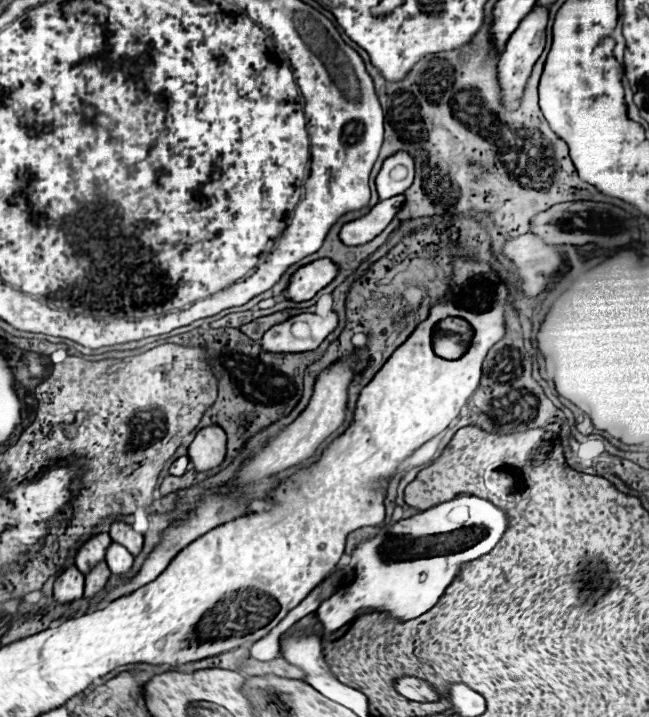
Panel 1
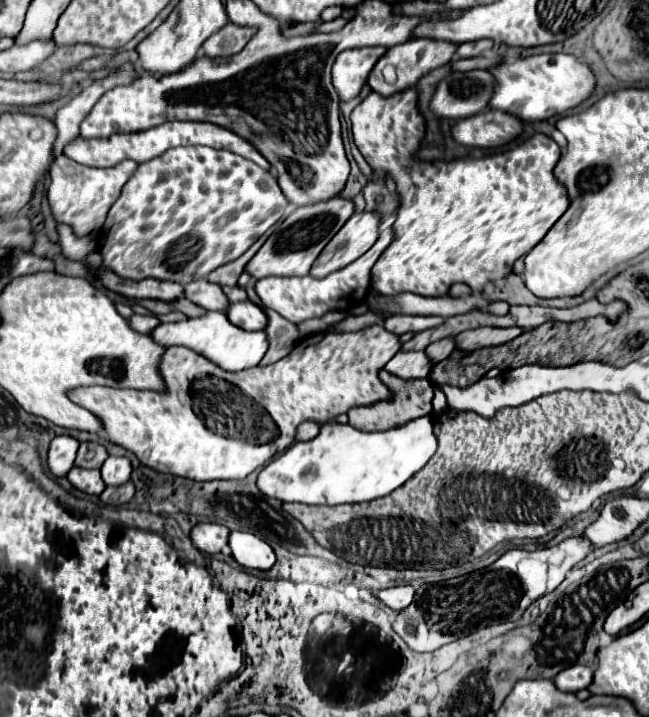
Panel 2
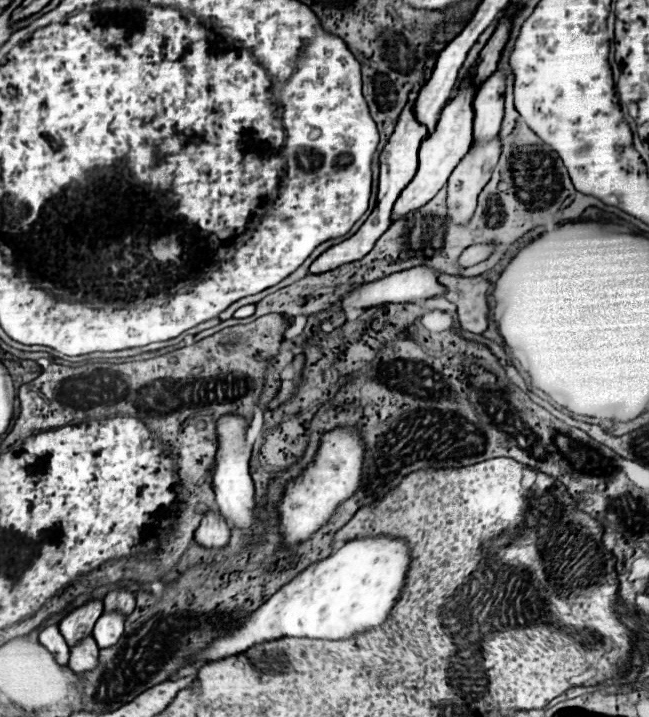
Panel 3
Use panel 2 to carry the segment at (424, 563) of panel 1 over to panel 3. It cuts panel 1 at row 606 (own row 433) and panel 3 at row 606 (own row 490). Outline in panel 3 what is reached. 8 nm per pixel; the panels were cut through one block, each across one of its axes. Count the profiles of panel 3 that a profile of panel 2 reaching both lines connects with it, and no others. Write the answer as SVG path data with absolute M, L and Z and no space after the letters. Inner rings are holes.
M386 536L354 540L330 554L328 558L308 566L292 582L282 586L266 600L248 620L234 632L212 642L212 646L196 654L202 662L214 662L230 654L248 650L250 646L282 636L342 640L386 622L392 606L400 598L404 578L410 564L410 550L404 540Z

